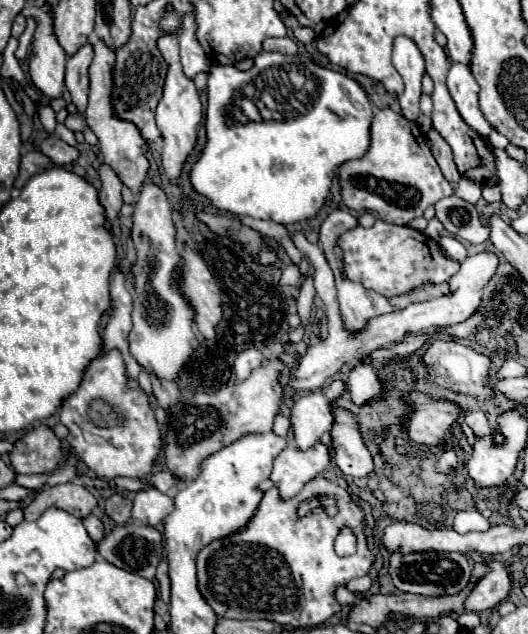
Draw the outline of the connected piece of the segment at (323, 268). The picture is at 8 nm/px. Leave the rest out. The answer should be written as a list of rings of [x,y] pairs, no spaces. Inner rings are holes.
[[[296,233],[296,237],[292,237],[292,241],[310,259],[310,263],[314,267],[316,295],[324,301],[326,317],[328,317],[328,337],[318,341],[316,345],[308,345],[304,357],[300,357],[294,373],[288,379],[288,387],[300,389],[300,391],[316,391],[316,389],[324,387],[330,381],[330,377],[334,377],[340,371],[340,367],[344,363],[358,361],[362,355],[368,355],[368,353],[372,353],[374,349],[380,349],[380,347],[388,347],[388,345],[404,339],[406,335],[412,335],[412,333],[418,333],[418,331],[428,331],[432,327],[450,327],[450,325],[458,325],[458,323],[466,321],[476,311],[476,307],[480,305],[482,289],[492,279],[492,275],[496,273],[496,267],[498,267],[498,257],[492,255],[492,253],[480,253],[480,255],[468,257],[460,265],[460,271],[450,279],[450,289],[452,289],[450,295],[430,299],[430,301],[422,301],[422,303],[412,303],[404,309],[394,309],[392,313],[372,317],[360,331],[348,331],[344,327],[344,321],[342,321],[342,315],[340,315],[340,309],[338,309],[334,275],[332,275],[332,269],[328,267],[326,259],[324,259],[322,249],[318,245],[308,243],[302,233]]]

